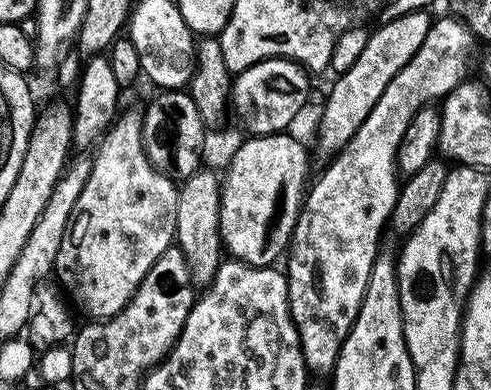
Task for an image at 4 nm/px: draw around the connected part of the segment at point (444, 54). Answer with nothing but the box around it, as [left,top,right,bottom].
[287,16,475,374]

